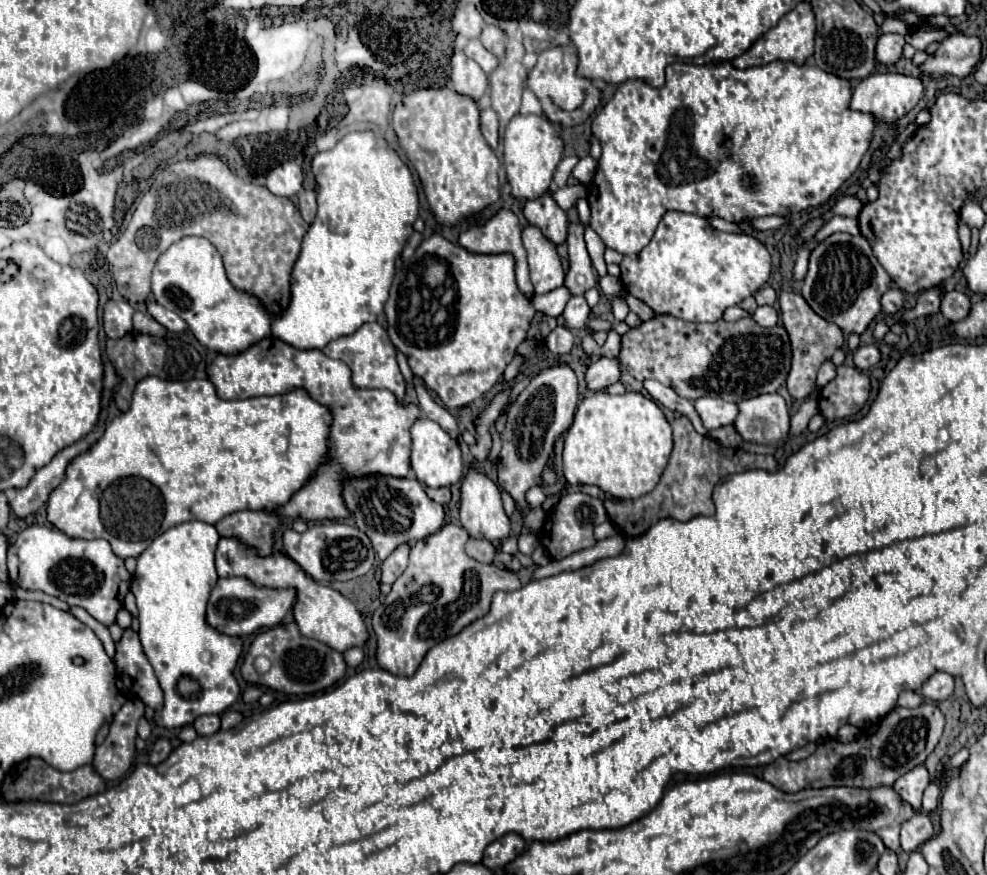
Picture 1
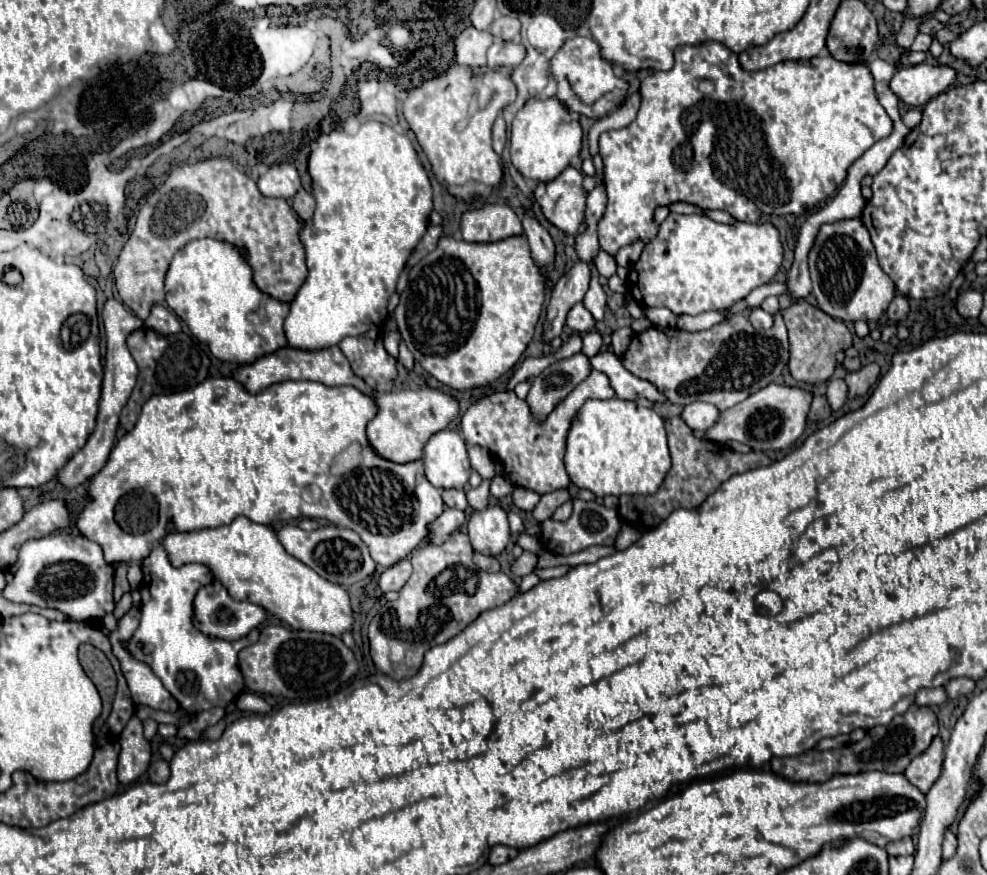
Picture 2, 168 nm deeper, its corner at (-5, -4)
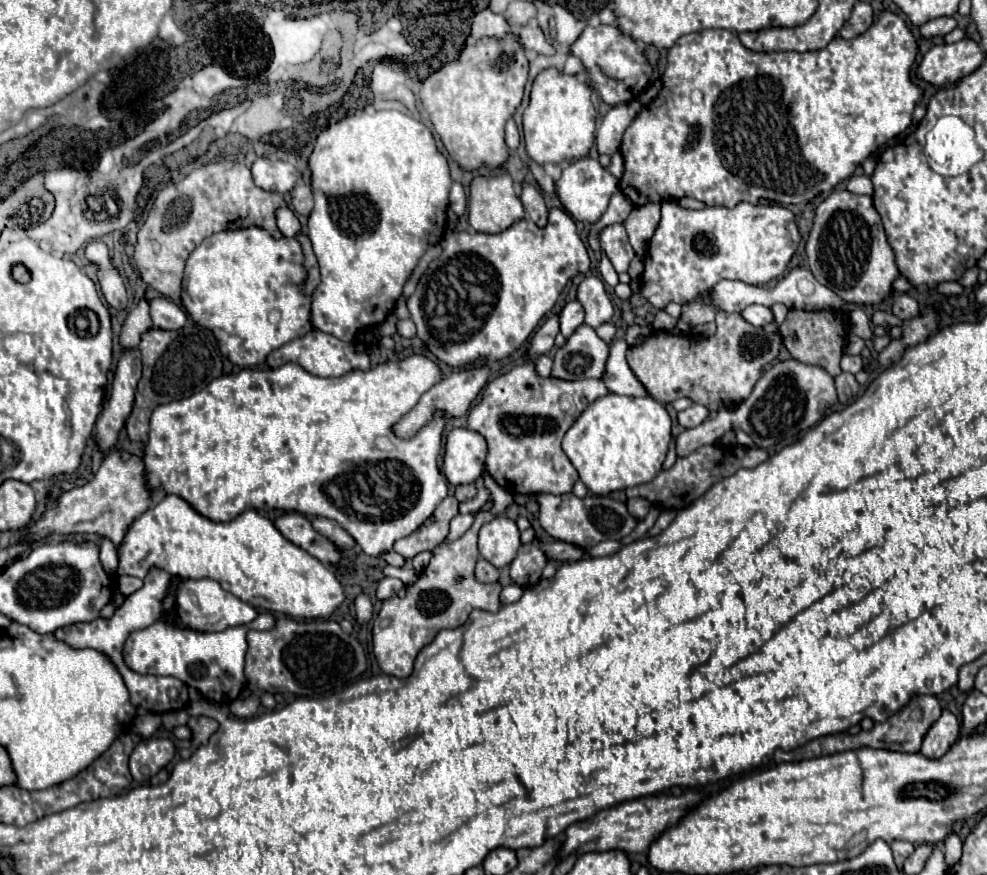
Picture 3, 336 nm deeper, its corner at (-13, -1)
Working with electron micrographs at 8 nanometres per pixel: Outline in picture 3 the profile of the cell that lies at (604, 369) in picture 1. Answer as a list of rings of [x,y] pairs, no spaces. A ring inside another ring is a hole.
[[[532,360],[514,366],[510,372],[494,378],[486,384],[480,404],[468,414],[468,428],[480,432],[488,442],[486,470],[488,474],[510,494],[566,494],[572,492],[578,472],[564,456],[560,442],[574,418],[562,410],[568,406],[560,402],[562,394],[570,394],[576,402],[578,414],[588,404],[608,394],[608,388],[600,380],[560,380],[542,378],[536,372]]]

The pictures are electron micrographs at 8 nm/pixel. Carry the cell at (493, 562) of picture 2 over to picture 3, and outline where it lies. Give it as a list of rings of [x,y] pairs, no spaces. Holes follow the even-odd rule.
[[[478,558],[474,574],[478,582],[496,582],[498,580],[498,570],[492,564],[488,564],[484,558]]]

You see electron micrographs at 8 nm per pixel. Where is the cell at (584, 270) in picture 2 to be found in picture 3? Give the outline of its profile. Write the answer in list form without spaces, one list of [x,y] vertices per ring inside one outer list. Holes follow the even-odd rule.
[[[550,316],[530,338],[528,344],[528,354],[546,354],[552,350],[554,346],[554,338],[560,332],[560,324],[558,324],[558,316]]]

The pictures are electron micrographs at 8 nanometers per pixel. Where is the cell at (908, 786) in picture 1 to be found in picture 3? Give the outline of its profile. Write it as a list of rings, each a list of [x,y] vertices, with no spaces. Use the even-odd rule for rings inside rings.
[[[944,710],[942,716],[926,732],[920,752],[928,758],[940,758],[958,740],[958,736],[960,736],[958,718],[950,710]]]

